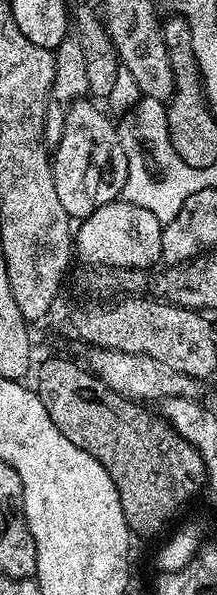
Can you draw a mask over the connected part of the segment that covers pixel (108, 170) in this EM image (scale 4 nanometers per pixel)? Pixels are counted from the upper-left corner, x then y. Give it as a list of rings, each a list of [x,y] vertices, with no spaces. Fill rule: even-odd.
[[[91,99],[76,100],[67,112],[62,136],[52,152],[53,183],[56,194],[71,219],[81,220],[96,208],[117,201],[126,184],[128,162],[118,129]]]

